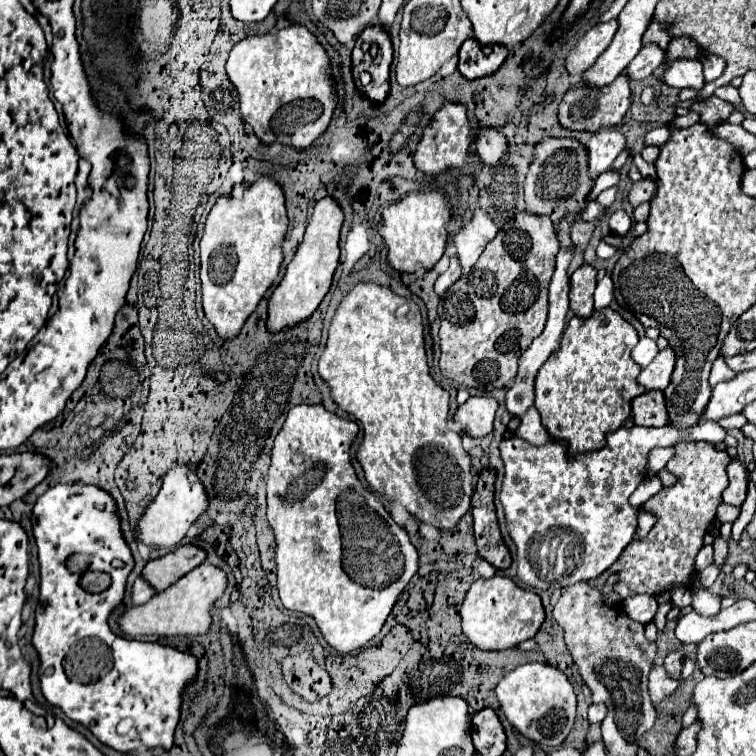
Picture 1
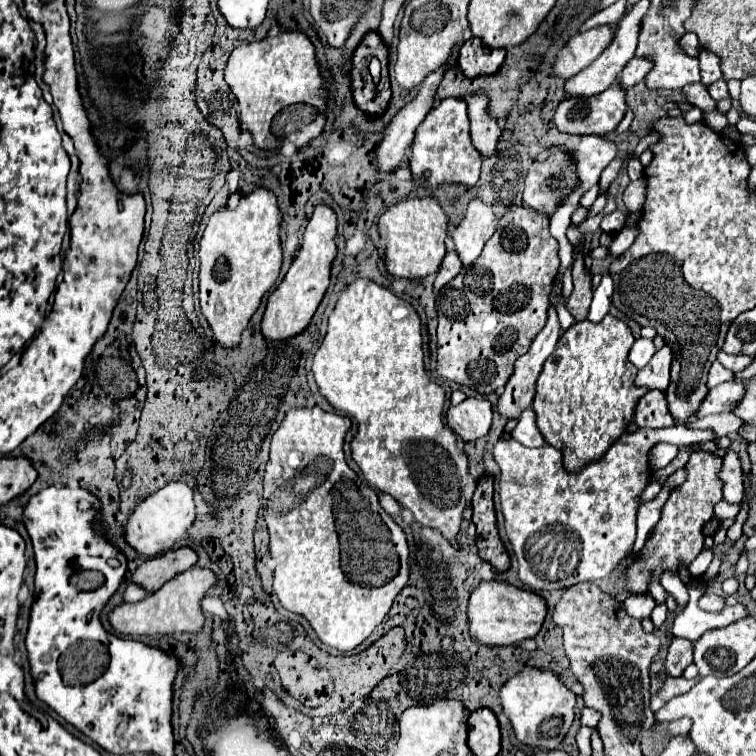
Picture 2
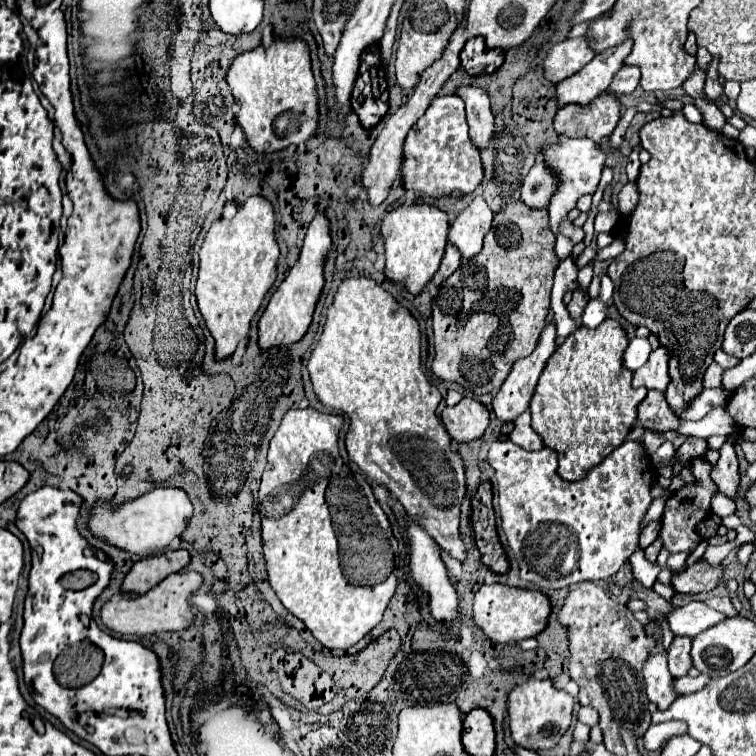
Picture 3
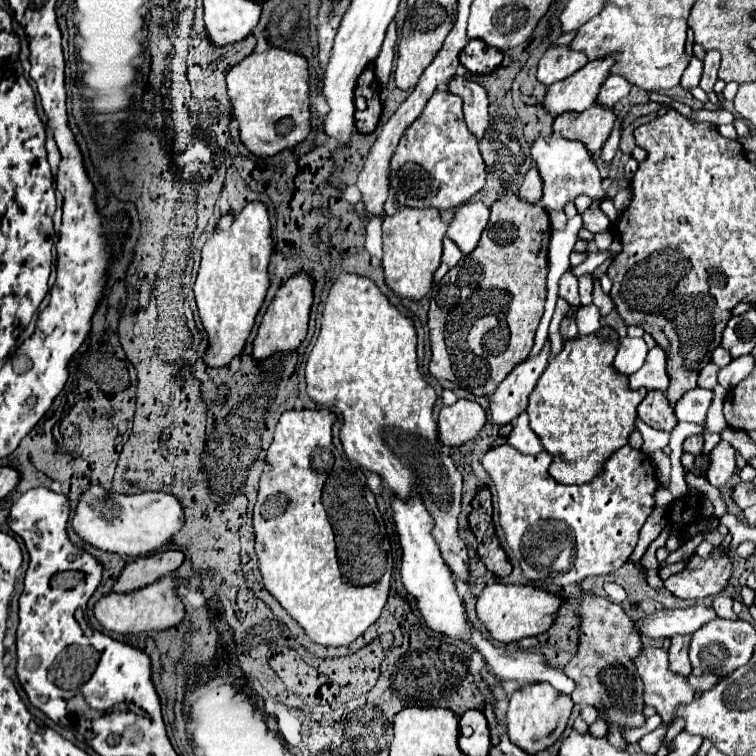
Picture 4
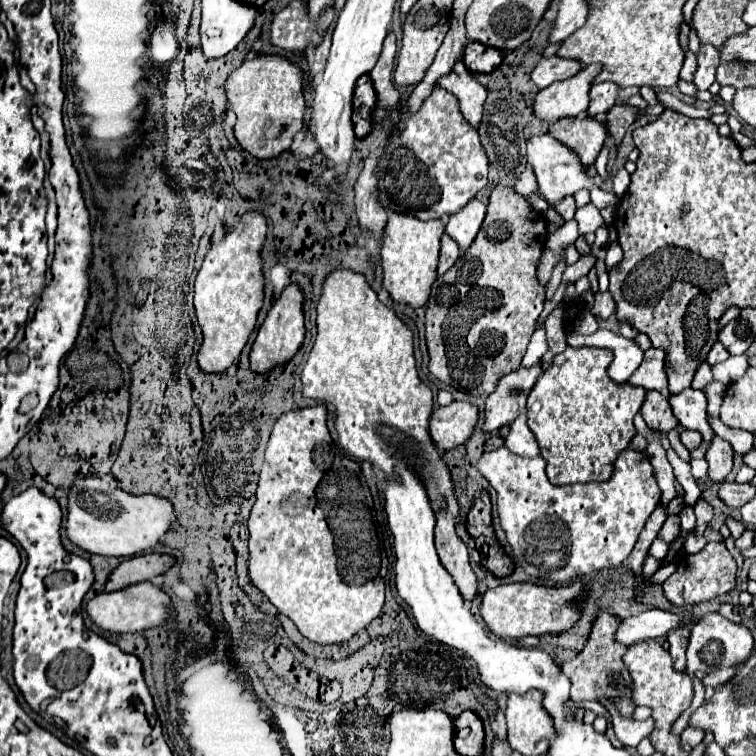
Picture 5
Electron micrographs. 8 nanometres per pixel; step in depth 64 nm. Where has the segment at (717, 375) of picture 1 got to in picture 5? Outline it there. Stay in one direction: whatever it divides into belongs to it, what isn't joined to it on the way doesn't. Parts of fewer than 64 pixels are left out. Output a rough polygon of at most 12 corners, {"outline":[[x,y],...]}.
{"outline":[[702,362],[692,378],[692,388],[702,390],[712,382],[710,364]]}

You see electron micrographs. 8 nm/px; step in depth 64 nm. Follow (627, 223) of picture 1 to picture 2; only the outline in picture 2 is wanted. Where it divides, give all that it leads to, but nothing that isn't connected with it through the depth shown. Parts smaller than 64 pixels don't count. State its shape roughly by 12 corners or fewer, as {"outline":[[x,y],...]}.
{"outline":[[620,210],[602,218],[600,230],[614,234],[624,228],[626,214]]}

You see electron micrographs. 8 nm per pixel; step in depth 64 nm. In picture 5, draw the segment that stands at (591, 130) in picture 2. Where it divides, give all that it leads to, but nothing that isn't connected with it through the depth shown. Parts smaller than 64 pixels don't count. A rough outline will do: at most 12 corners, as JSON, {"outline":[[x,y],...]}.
{"outline":[[564,118],[550,126],[584,168],[606,140],[606,124],[594,118]]}

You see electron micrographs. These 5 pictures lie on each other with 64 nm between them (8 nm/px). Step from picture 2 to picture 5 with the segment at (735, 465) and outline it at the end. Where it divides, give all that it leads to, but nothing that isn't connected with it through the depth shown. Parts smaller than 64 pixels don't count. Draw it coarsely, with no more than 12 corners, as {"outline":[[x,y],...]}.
{"outline":[[714,436],[706,456],[716,484],[732,470],[732,446]]}

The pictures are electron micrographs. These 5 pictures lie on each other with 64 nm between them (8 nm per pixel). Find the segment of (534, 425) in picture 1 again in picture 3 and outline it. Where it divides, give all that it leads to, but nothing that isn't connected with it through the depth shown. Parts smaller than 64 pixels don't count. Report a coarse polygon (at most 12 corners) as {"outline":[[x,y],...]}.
{"outline":[[530,412],[514,420],[508,436],[524,450],[540,450],[542,438],[530,426]]}

